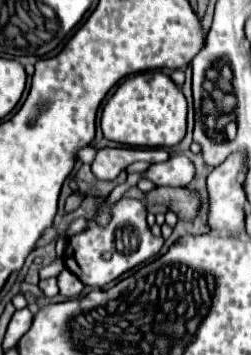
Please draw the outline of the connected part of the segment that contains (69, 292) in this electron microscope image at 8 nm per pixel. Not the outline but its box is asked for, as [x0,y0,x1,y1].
[57,268,85,298]

